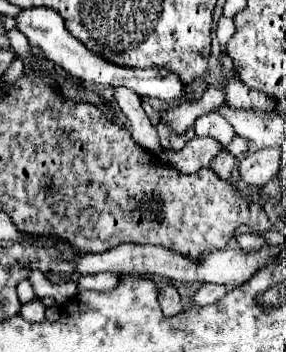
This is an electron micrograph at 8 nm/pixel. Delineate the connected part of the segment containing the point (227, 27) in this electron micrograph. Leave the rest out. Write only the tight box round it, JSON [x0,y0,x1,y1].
[216,16,236,50]

